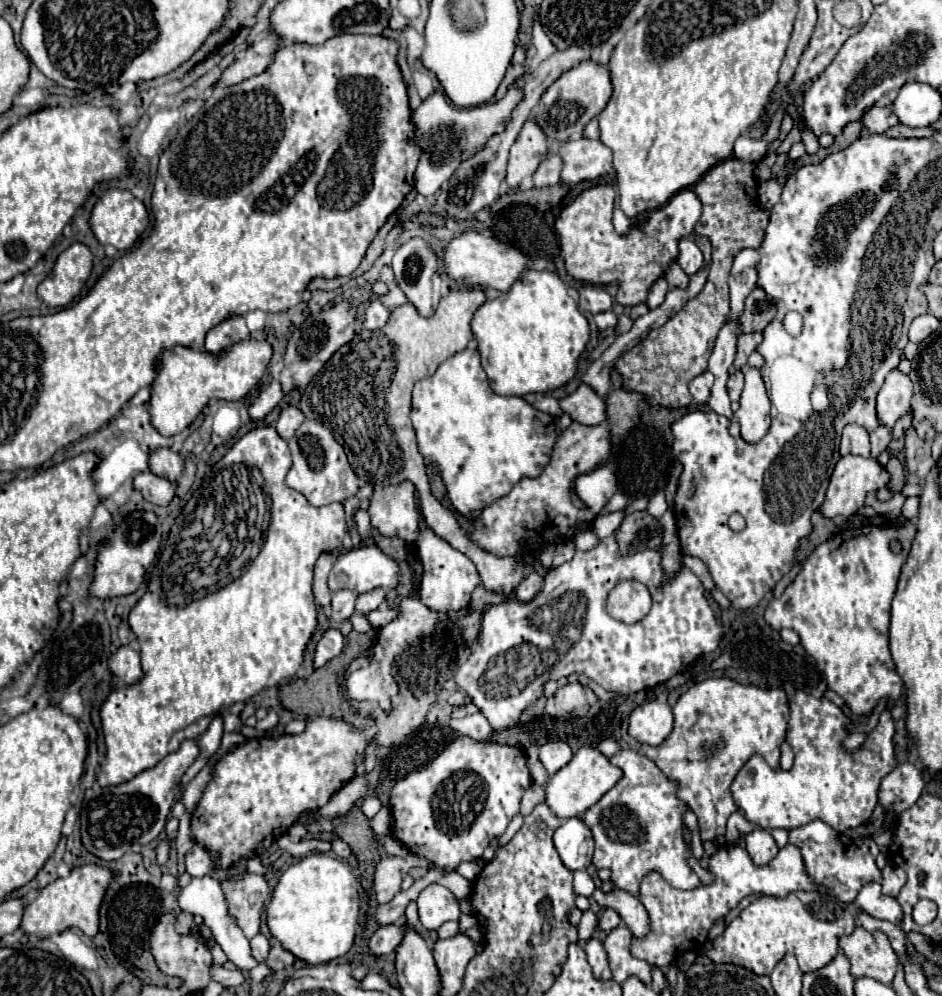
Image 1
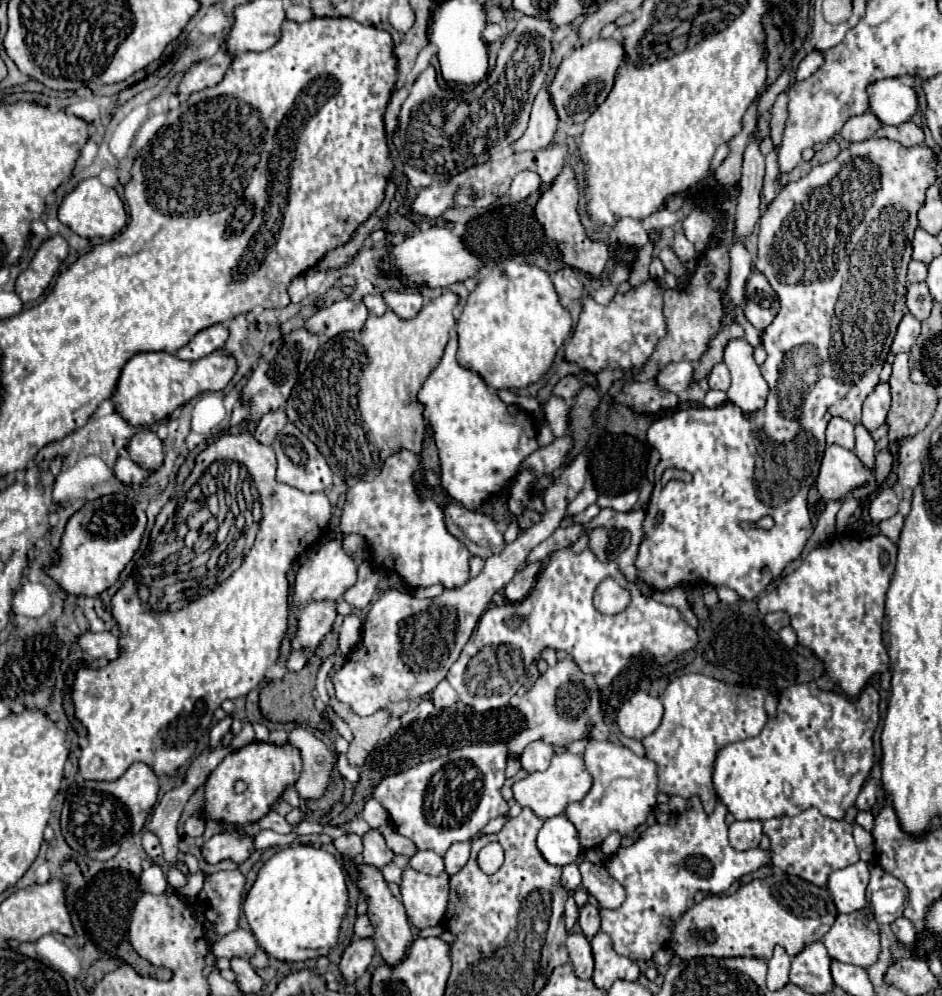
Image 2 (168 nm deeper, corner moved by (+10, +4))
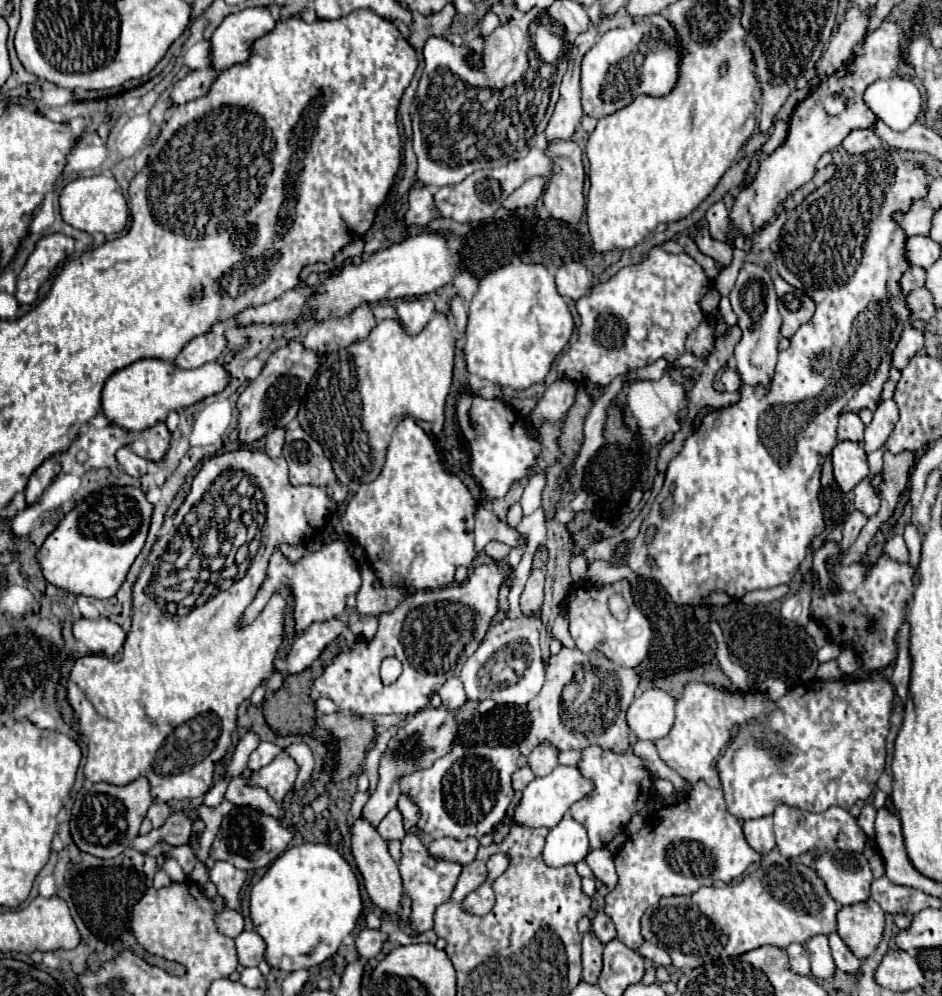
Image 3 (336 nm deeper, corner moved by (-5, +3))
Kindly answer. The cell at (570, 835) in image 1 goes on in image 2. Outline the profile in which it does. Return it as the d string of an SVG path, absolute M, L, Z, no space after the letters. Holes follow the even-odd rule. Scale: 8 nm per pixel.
M564 814L544 820L544 826L540 828L536 838L536 846L544 856L544 860L556 866L566 866L570 862L576 862L580 854L578 832Z

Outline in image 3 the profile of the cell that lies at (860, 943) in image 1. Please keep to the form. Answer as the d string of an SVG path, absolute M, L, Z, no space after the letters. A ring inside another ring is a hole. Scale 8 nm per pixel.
M875 901L841 907L837 913L837 933L843 943L859 957L867 959L879 947L885 929L885 913Z

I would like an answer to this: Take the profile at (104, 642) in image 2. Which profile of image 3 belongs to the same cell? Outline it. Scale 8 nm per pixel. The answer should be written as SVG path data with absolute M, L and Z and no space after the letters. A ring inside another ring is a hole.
M101 617L99 621L79 619L73 623L73 635L77 641L89 647L91 653L113 657L125 645L127 633L113 621Z

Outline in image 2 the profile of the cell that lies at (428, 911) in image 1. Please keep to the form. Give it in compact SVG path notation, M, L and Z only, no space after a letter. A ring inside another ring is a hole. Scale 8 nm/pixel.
M414 868L402 872L402 904L408 914L408 922L416 928L438 926L444 918L448 904L448 874L428 876Z

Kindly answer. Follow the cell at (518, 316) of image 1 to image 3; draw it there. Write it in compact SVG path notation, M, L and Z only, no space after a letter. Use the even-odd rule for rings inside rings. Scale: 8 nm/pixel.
M514 257L505 267L483 277L477 295L471 299L469 323L465 331L467 371L499 387L509 387L515 391L527 389L529 385L541 383L547 377L555 357L569 343L573 329L573 315L557 291L555 277L542 264L523 263L519 257Z

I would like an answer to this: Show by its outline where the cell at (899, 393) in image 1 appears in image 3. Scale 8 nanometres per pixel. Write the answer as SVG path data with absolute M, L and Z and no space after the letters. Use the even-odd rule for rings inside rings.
M885 399L879 403L877 411L873 413L873 421L869 427L865 427L865 439L863 449L867 453L879 449L885 445L887 437L891 435L891 429L895 427L895 421L899 419L899 407L893 399Z

